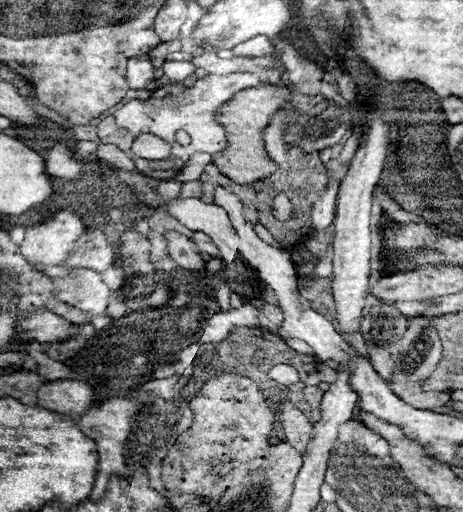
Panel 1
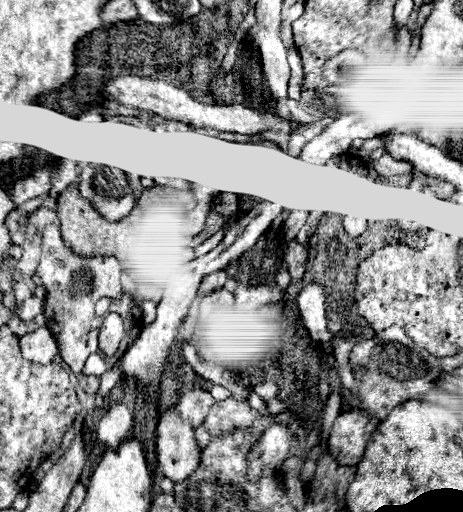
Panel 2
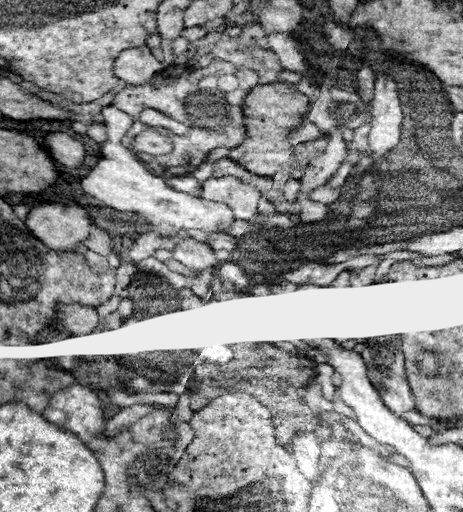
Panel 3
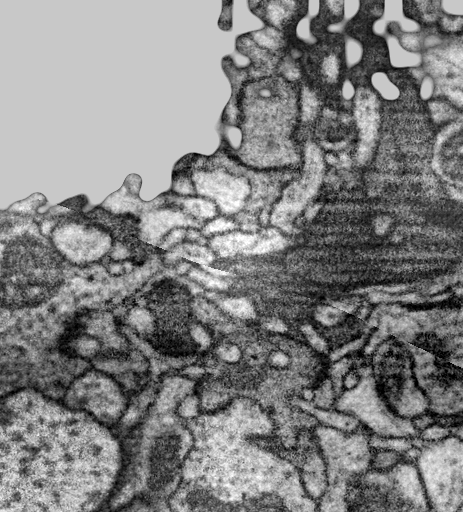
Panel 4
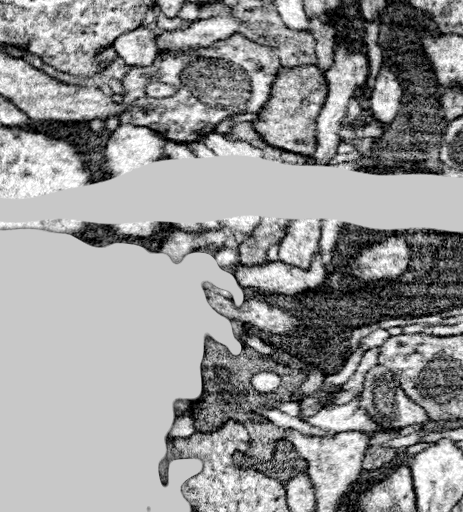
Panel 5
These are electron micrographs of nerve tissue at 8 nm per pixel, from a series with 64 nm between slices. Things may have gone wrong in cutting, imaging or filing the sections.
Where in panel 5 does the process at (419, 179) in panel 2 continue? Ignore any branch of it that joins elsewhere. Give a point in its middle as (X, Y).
(301, 495)

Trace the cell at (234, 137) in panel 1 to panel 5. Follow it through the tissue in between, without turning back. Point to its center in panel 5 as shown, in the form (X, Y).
(297, 99)

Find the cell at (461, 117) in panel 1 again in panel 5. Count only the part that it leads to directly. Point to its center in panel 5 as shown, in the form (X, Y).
(456, 105)

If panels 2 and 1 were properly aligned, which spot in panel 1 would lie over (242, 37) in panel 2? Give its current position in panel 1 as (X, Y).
(454, 241)

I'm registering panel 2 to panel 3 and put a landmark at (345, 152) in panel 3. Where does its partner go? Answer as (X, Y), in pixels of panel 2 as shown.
(164, 183)

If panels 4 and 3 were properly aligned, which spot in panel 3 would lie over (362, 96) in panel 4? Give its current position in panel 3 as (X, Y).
(383, 77)

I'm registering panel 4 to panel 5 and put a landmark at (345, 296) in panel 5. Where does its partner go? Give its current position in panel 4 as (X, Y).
(330, 258)

